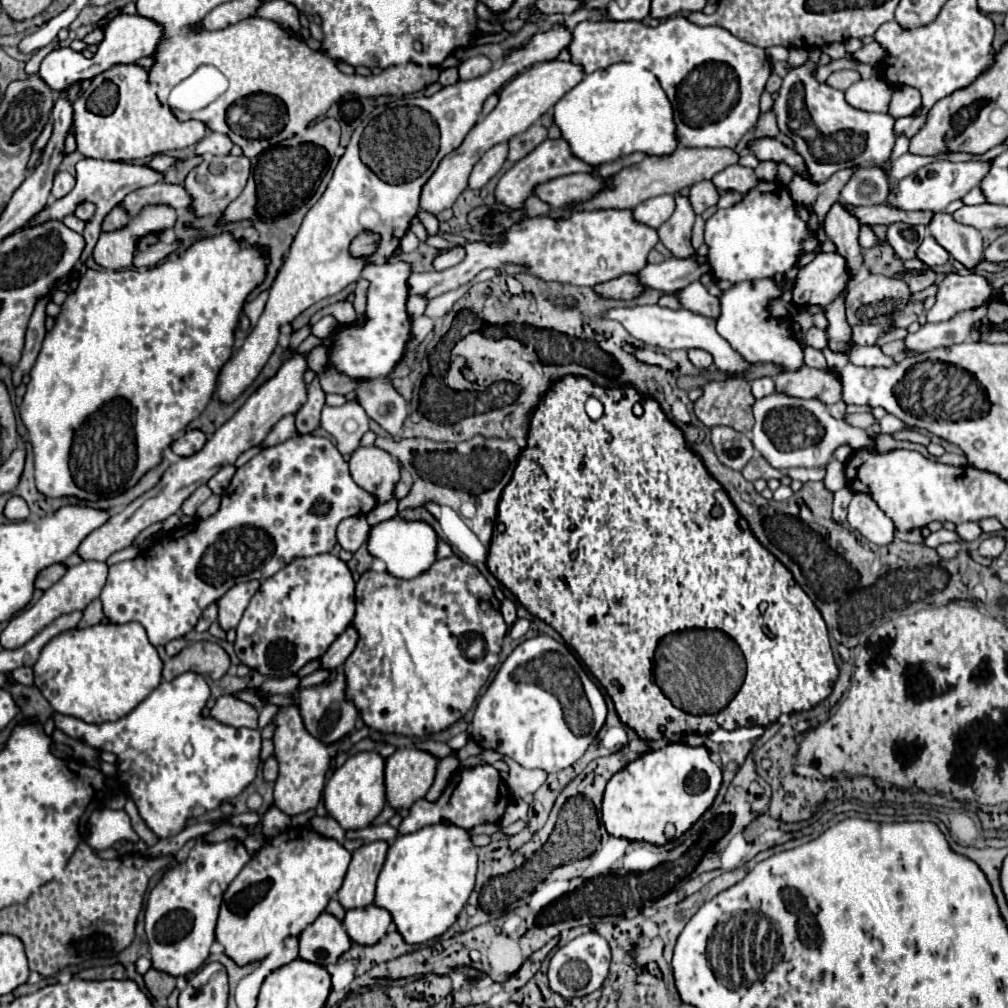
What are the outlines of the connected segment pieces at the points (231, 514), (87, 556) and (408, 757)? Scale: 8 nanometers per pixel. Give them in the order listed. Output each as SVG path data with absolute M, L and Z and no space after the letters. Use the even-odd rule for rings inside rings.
M298 434L282 444L262 450L238 468L214 516L170 532L156 542L156 546L140 552L134 560L110 566L106 586L100 594L104 616L112 624L140 622L148 632L148 640L154 646L164 646L194 630L204 608L220 600L234 584L266 580L296 558L330 552L336 544L336 526L340 520L356 514L368 514L374 506L374 496L352 480L348 462L328 438Z
M292 354L290 360L284 362L284 366L278 370L278 374L270 380L266 380L246 402L244 406L224 424L220 426L214 436L206 442L206 446L202 450L198 450L196 454L188 456L188 458L180 458L176 464L172 464L166 474L162 476L162 480L148 492L144 492L140 498L136 498L132 504L128 504L122 512L112 514L100 528L96 528L92 534L88 534L84 538L84 542L78 548L78 554L84 560L106 560L110 554L128 548L134 538L148 528L154 522L162 522L172 514L180 512L180 506L184 504L184 500L202 484L206 484L220 468L234 464L236 458L246 452L252 446L258 446L266 434L270 432L270 428L286 414L294 414L302 408L302 404L306 402L306 384L304 384L304 370L308 368L306 364L306 356L300 354Z
M402 748L396 750L388 760L384 768L384 784L386 784L386 800L392 804L392 808L410 808L416 800L424 798L428 788L434 782L436 774L436 758L428 752L416 750L416 748Z

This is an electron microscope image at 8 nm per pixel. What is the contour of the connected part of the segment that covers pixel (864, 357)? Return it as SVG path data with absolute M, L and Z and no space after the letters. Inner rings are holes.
M852 346L850 348L850 362L856 366L892 366L894 360L878 346Z

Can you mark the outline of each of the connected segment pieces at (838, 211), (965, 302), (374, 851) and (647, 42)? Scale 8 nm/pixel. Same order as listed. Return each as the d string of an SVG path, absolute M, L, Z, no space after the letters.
M838 202L830 210L830 216L826 216L824 232L834 242L836 254L840 254L846 260L850 280L854 280L862 268L862 250L858 242L858 232L860 232L858 220L854 220L854 216L850 216Z
M948 274L938 288L936 304L928 310L928 322L944 322L962 310L984 304L992 294L990 280L980 274Z
M370 842L352 852L352 862L344 884L338 890L338 902L344 906L344 910L364 908L374 902L376 878L386 860L386 850L386 842Z
M684 16L666 18L656 28L644 26L636 20L586 20L572 30L568 52L570 62L582 66L586 74L600 68L608 68L616 62L634 62L650 70L658 78L662 90L666 92L672 104L678 144L690 148L734 148L740 138L758 122L760 96L764 92L768 76L772 74L772 66L762 48L738 40L732 32L720 26L696 26Z

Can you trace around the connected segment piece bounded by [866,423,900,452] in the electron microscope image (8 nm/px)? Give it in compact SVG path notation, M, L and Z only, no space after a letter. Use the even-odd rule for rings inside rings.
M875 423L866 430L867 434L875 439L875 449L878 452L888 452L888 450L894 450L894 448L900 448L900 440L892 440L890 434L881 433L878 425L878 423ZM874 425L877 427L873 427Z

